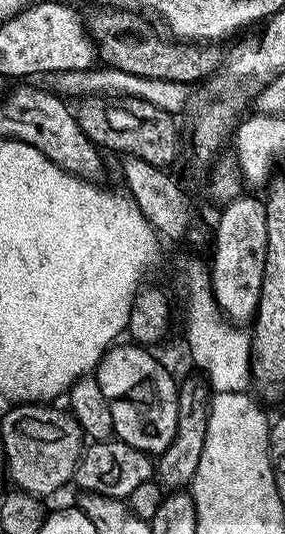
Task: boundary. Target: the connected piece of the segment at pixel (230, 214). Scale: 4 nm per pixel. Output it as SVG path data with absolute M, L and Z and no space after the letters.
M261 198L231 199L221 208L218 224L212 227L214 256L208 262L210 288L222 314L235 325L251 322L260 301L260 284L264 282L264 248L268 236L264 233L264 202Z

